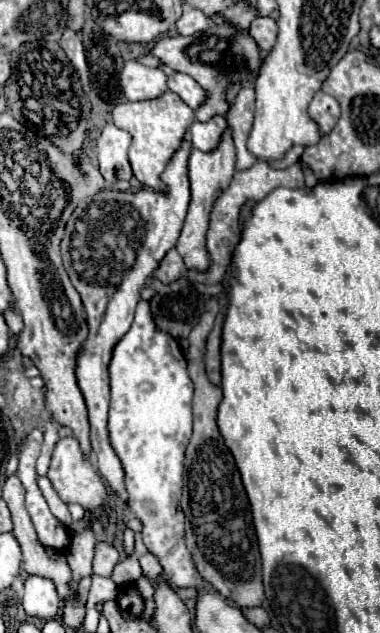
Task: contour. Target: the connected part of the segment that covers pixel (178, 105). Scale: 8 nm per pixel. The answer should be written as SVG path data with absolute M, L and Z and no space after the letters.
M166 91L160 99L150 99L150 101L124 101L114 107L112 111L112 121L118 129L124 129L132 135L132 145L130 145L130 165L134 171L134 177L144 185L154 191L166 193L168 187L162 181L162 173L174 153L180 149L180 145L186 139L186 133L190 125L194 123L194 111L172 91Z

